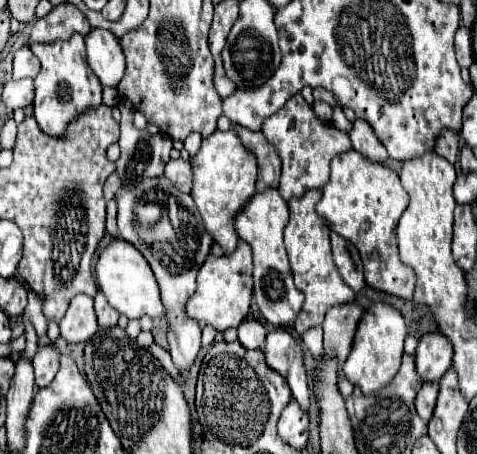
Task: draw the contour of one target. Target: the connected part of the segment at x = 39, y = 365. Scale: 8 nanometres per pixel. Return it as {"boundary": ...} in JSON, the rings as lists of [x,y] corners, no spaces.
{"boundary":[[[41,345],[33,357],[33,369],[35,369],[35,383],[39,387],[45,387],[53,381],[53,377],[59,371],[61,353],[55,345]]]}

